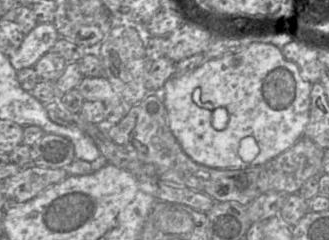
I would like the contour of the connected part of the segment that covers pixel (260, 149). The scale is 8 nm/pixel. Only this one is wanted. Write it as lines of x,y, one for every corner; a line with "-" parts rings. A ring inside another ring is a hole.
254,42
240,51
208,60
198,68
182,76
172,76
160,90
149,93
160,93
167,111
169,128
183,151
193,161
214,169
243,169
263,165
288,150
303,136
309,121
311,88
312,84
301,76
299,68
294,62
287,60
283,56
280,48
270,43

